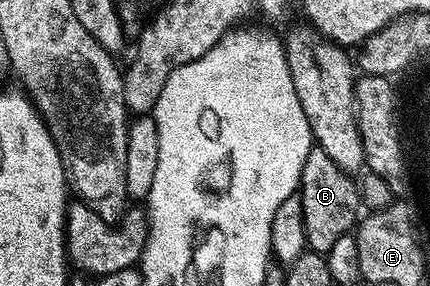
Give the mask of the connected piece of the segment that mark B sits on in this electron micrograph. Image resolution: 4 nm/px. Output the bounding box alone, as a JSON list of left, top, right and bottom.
[299,146,359,254]

